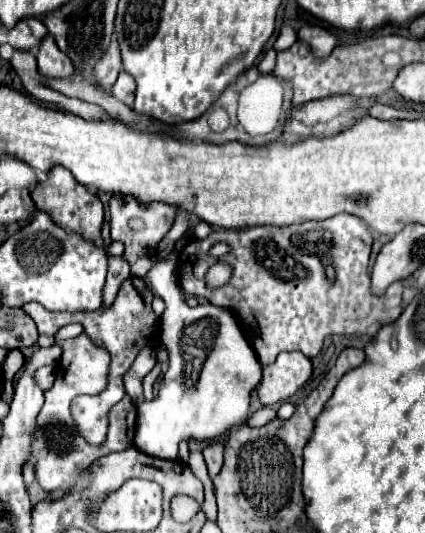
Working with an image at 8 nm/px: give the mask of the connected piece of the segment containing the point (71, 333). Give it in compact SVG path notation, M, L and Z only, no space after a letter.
M72 323L62 327L55 335L56 341L61 339L75 338L83 333L83 327L78 323Z

